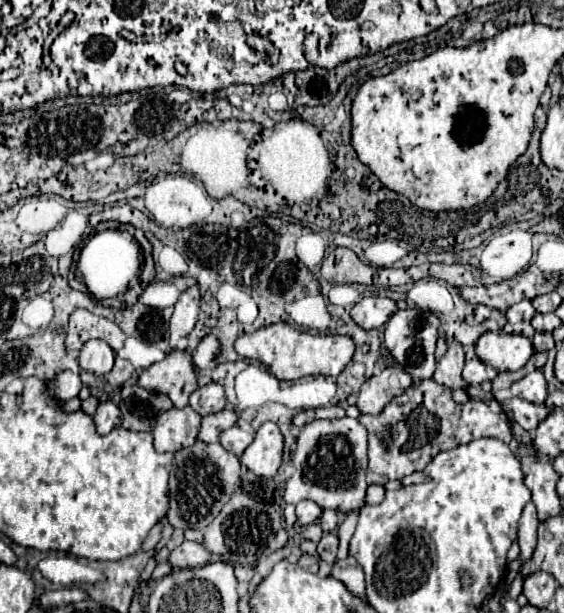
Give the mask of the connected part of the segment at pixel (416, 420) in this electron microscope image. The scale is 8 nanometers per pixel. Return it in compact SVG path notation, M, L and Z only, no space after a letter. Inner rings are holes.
M434 379L418 381L422 391L406 391L400 397L394 397L378 415L360 415L360 423L368 429L368 485L384 485L392 479L402 479L412 471L424 469L424 465L440 451L454 449L462 443L470 443L480 437L496 437L504 443L512 441L510 421L504 413L494 413L484 401L468 399L466 403L456 403L450 395L450 389L438 385ZM430 441L430 457L422 455L424 447Z

